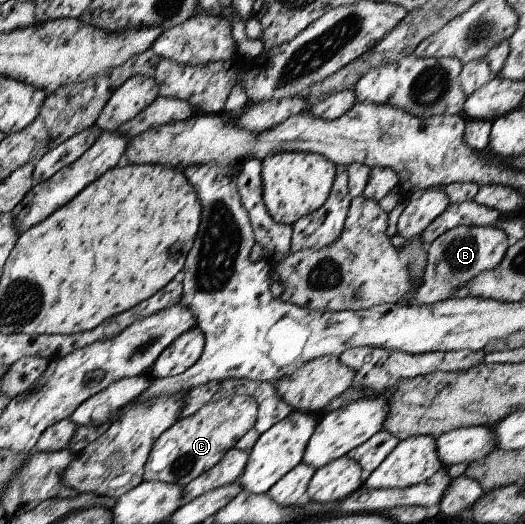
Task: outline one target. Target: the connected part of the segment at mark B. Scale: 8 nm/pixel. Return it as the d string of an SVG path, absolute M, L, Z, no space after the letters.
M496 225L457 226L446 231L426 247L428 264L424 271L425 277L416 295L407 303L420 306L468 295L465 290L466 284L482 271L496 268L505 257L509 246L507 234Z

